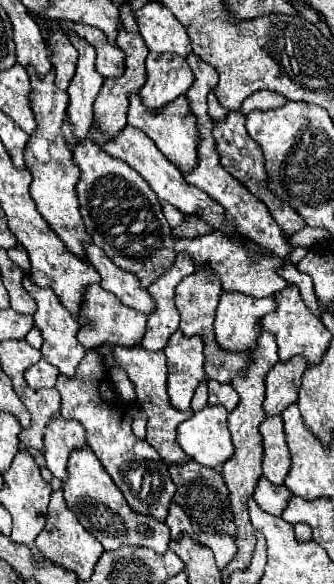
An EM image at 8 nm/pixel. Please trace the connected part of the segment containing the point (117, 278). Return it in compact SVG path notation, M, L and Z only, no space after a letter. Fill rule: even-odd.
M84 243L84 247L86 247L86 259L100 273L100 277L102 277L100 285L106 291L114 293L124 305L128 305L132 309L138 309L138 311L142 311L146 315L154 309L154 301L150 301L148 291L140 287L136 275L126 273L124 269L116 267L108 259L108 255L100 247L96 247L94 243Z

